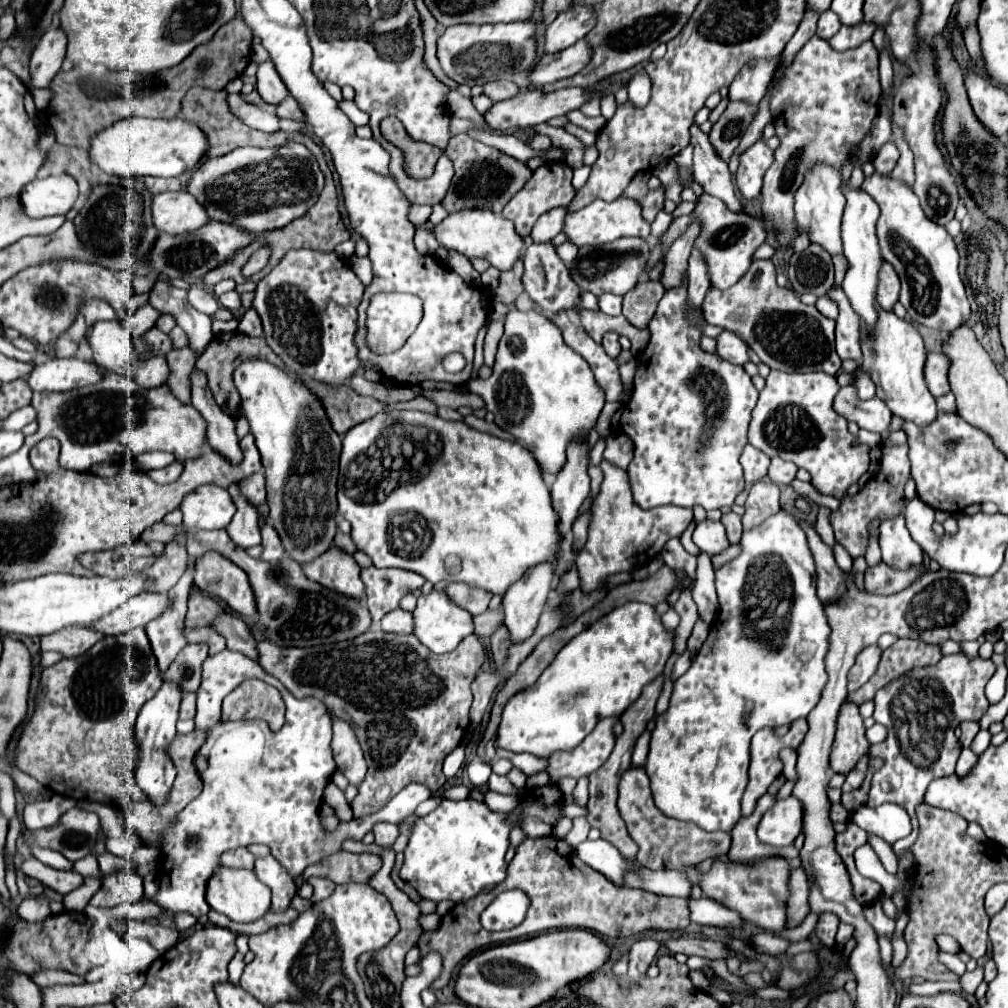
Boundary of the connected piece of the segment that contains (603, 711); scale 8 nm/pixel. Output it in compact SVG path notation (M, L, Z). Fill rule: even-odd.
M627 603L619 609L613 609L609 615L575 635L535 685L509 699L497 731L497 745L505 751L531 753L537 757L549 757L553 751L577 747L603 717L621 715L641 695L641 689L663 671L671 651L673 631L667 631L661 625L661 615L657 615L651 605Z

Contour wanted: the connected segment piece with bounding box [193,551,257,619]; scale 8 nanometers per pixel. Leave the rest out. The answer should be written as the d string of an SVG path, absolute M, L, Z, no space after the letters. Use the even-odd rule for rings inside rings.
M207 551L195 559L193 583L201 591L219 597L239 615L249 619L257 617L253 589L245 571L233 565L233 561L221 557L217 551Z

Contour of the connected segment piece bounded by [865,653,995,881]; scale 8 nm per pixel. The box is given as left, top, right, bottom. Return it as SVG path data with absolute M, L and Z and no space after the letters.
M965 653L945 655L933 667L919 667L893 679L889 685L879 689L873 699L873 719L885 725L889 735L883 743L869 747L869 757L883 759L883 765L881 769L873 771L865 805L875 807L881 803L897 803L911 815L910 836L896 841L892 846L898 861L897 876L903 881L907 879L914 863L911 846L919 833L915 809L919 803L923 803L925 789L933 779L949 777L955 773L955 761L959 757L955 727L959 727L961 721L979 721L987 711L989 701L985 697L985 685L993 673L993 661L981 657L967 659Z

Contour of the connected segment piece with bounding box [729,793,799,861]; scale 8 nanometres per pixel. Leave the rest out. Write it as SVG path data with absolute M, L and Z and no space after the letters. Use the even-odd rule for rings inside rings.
M765 793L759 801L755 811L749 817L741 817L737 821L737 825L733 827L731 835L733 835L733 845L729 851L729 859L731 861L757 861L757 859L765 859L765 857L773 857L773 855L781 855L785 859L793 859L799 855L799 851L795 847L769 847L769 845L761 845L757 841L757 823L761 821L763 813L767 809L771 809L775 805L775 797Z

